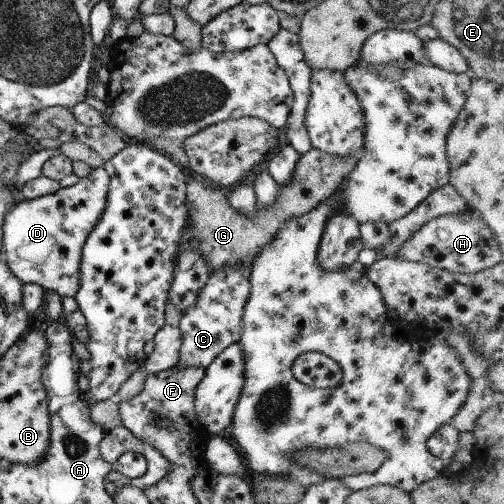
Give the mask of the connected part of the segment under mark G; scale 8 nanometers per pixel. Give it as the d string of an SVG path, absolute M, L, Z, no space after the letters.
M311 148L299 156L289 183L278 186L275 201L269 207L257 207L256 204L250 217L233 209L221 190L201 184L201 177L188 173L184 196L191 208L186 219L190 231L190 246L204 259L209 274L226 267L250 268L260 249L269 244L285 222L313 211L313 208L334 194L348 177L360 154L361 150L351 157L337 157Z

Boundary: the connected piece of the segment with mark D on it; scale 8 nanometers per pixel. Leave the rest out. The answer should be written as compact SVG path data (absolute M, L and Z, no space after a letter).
M98 167L91 169L84 178L78 178L71 187L60 187L55 193L35 199L24 199L10 208L3 218L1 250L2 259L17 280L22 284L39 286L59 297L74 296L78 289L80 249L104 208L107 188L108 175L102 167Z

